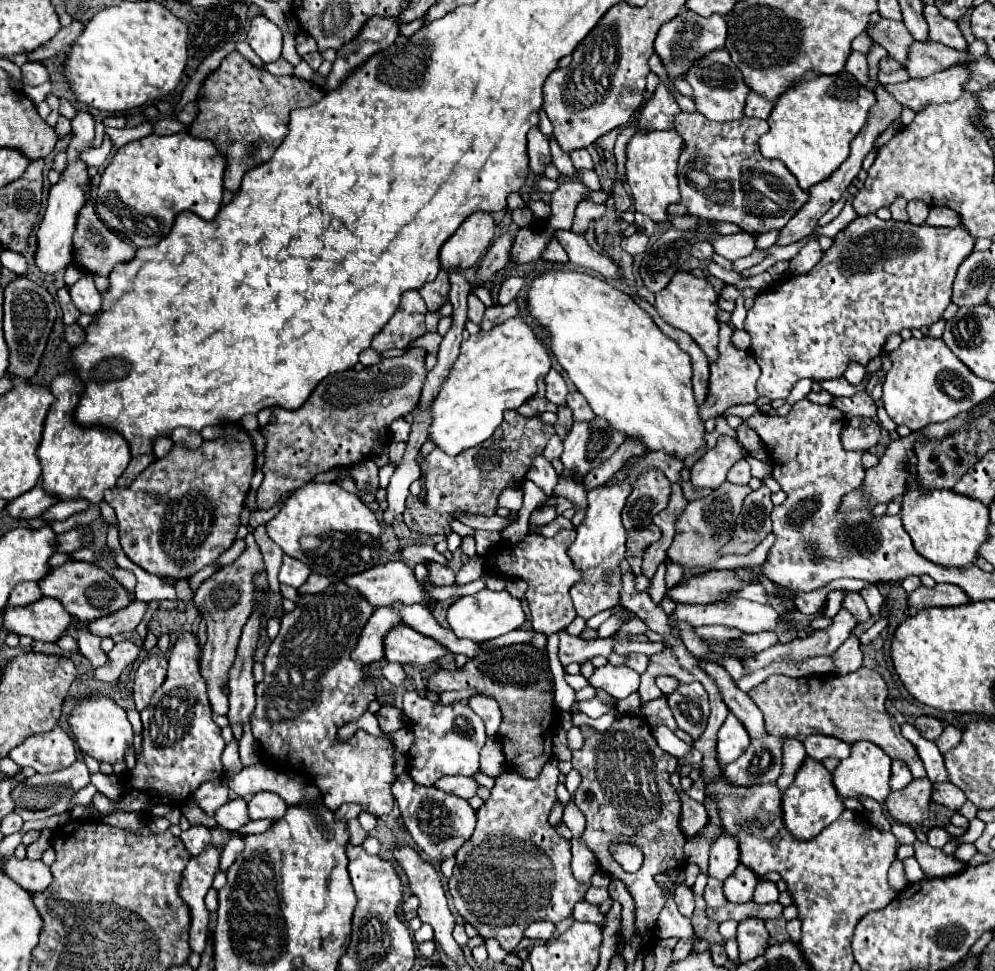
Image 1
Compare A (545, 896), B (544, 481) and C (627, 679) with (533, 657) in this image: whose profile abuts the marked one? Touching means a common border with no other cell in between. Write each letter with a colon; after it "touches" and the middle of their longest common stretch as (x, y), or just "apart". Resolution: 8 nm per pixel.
A: touches (527, 777)
B: apart
C: apart

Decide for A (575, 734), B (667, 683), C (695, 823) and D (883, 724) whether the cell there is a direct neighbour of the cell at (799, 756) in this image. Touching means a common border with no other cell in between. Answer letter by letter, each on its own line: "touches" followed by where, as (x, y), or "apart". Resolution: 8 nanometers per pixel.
A: apart
B: apart
C: apart
D: touches (791, 737)

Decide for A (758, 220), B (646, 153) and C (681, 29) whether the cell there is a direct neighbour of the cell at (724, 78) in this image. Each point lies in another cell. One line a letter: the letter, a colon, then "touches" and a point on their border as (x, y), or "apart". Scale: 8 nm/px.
A: touches (718, 121)
B: apart
C: touches (700, 58)

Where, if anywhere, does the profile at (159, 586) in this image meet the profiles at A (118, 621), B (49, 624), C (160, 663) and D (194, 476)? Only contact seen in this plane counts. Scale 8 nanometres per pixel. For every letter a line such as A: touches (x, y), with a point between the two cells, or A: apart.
A: touches (140, 600)
B: apart
C: apart
D: touches (145, 569)

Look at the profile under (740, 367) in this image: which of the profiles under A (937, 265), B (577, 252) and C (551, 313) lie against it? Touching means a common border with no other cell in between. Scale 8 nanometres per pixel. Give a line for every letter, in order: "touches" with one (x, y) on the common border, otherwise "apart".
A: touches (759, 371)
B: apart
C: touches (700, 415)

